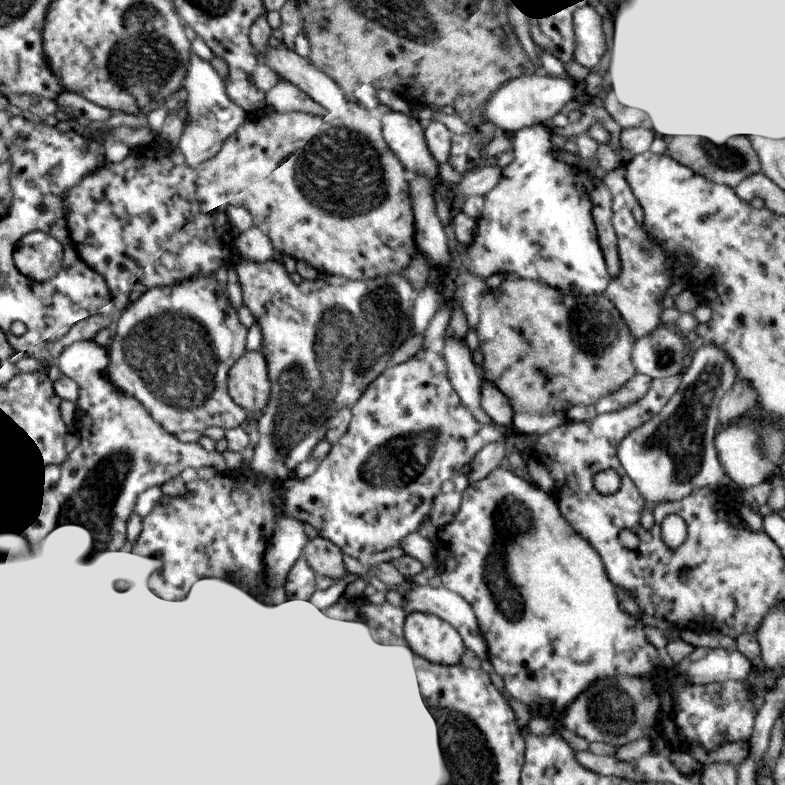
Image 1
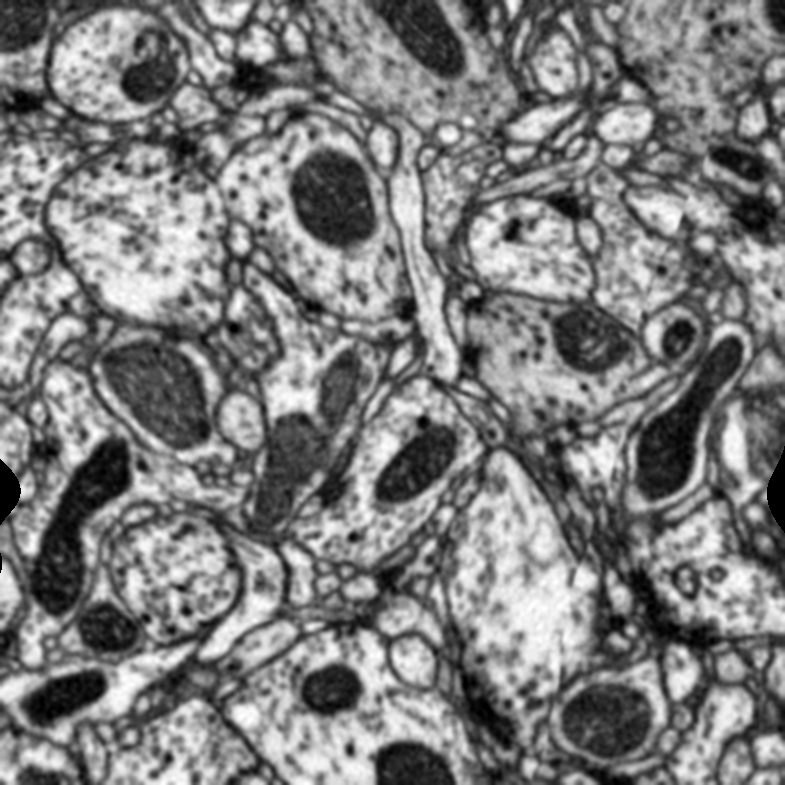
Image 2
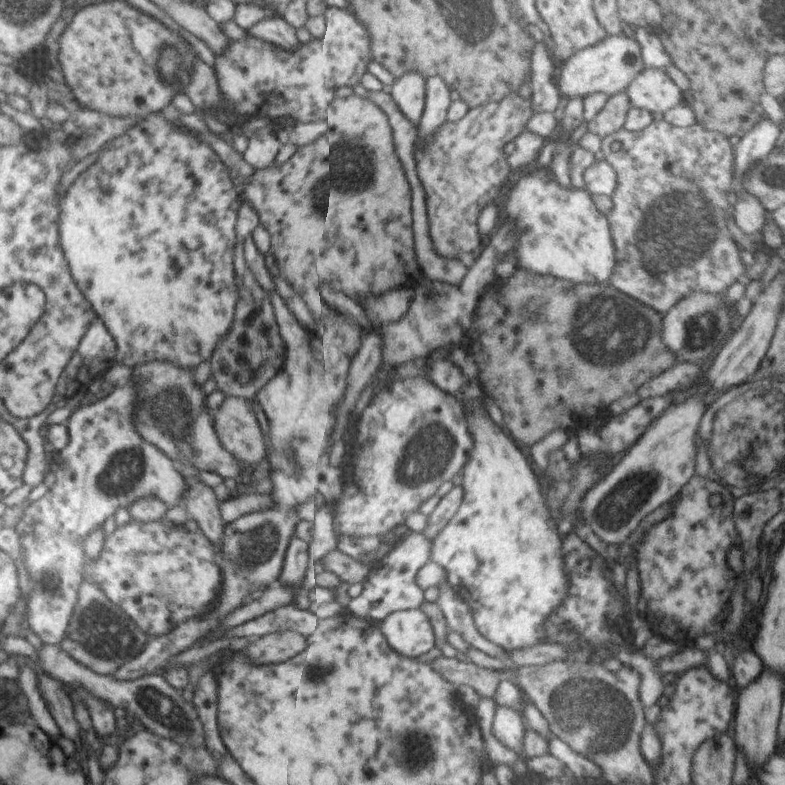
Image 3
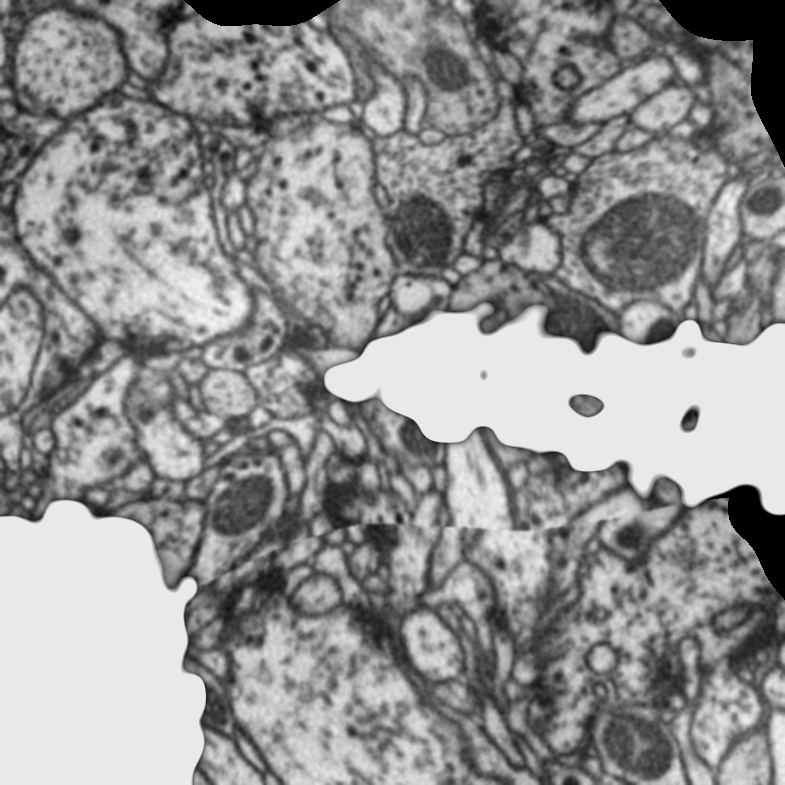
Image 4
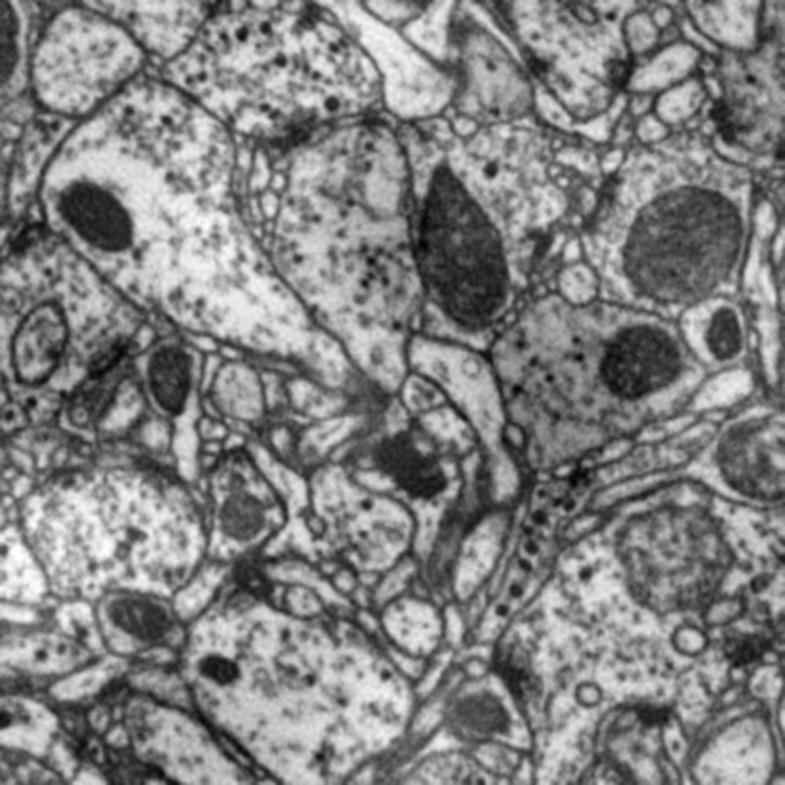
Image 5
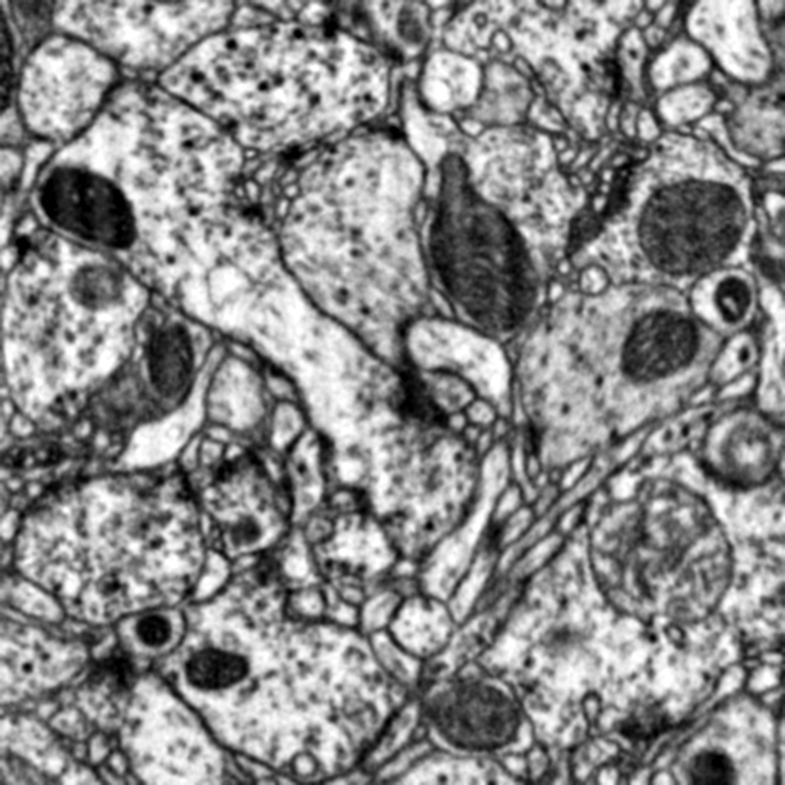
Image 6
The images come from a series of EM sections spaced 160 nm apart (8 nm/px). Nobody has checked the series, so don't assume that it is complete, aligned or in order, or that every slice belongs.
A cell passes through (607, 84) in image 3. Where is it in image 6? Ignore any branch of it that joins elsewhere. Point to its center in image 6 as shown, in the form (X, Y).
(685, 61)

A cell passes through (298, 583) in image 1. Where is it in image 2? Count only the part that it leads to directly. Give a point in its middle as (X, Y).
(301, 592)

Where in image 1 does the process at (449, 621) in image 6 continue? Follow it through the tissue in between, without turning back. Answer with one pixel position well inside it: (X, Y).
(431, 637)

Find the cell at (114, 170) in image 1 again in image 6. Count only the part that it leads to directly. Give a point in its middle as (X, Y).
(148, 186)

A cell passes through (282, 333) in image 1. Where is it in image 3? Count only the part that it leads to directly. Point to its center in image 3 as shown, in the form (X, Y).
(308, 411)

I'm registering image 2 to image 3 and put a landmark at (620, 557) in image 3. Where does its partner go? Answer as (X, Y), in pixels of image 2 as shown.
(638, 559)

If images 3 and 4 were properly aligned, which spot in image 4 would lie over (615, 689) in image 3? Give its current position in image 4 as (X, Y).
(649, 709)

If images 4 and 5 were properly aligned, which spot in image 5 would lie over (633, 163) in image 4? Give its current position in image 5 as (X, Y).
(650, 161)

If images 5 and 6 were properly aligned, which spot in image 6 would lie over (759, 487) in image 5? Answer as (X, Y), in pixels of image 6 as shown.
(735, 482)

